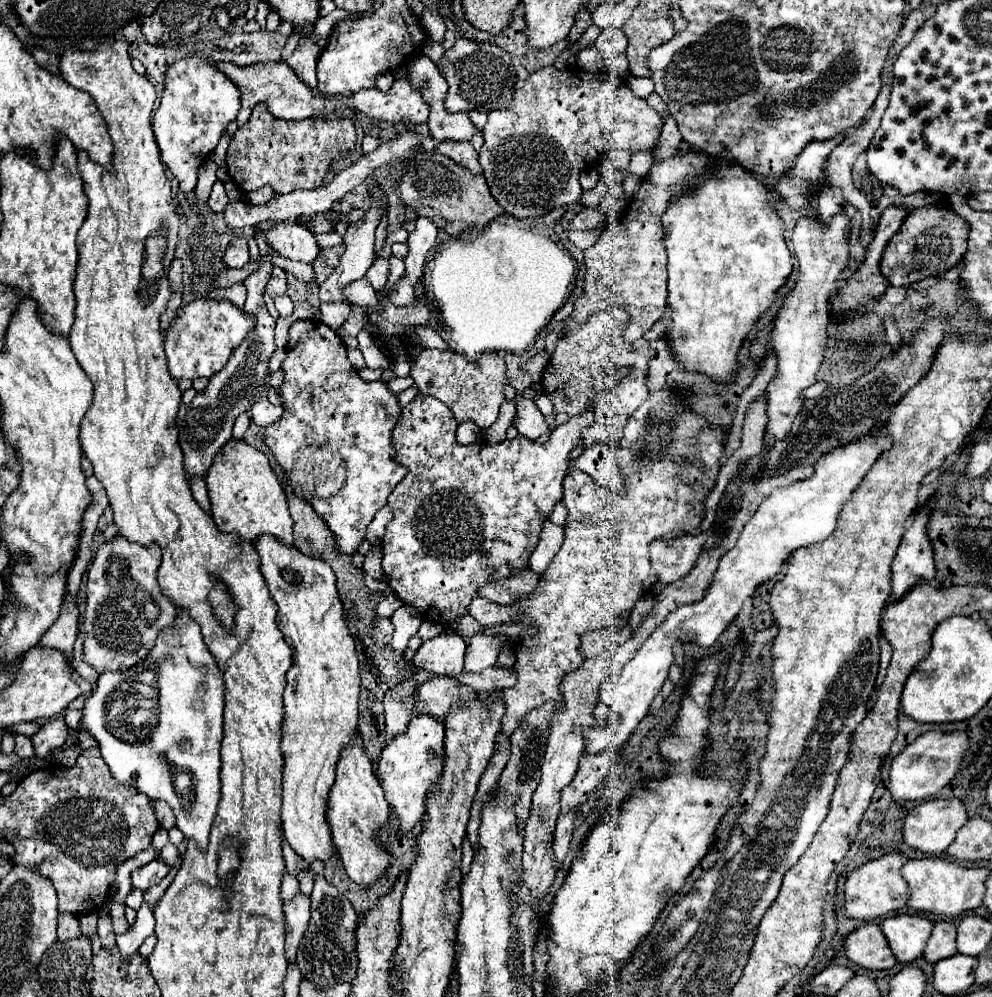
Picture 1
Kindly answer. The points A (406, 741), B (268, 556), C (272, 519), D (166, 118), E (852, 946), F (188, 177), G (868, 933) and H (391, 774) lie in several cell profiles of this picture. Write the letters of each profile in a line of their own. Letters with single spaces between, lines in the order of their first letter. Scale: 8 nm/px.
A H
B
C
D F
E G

